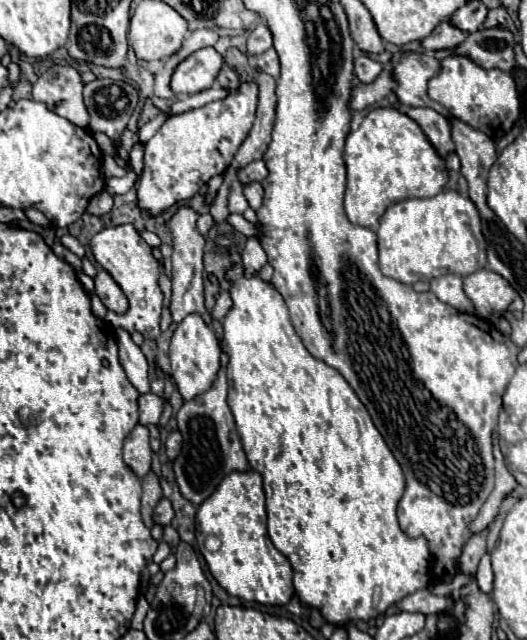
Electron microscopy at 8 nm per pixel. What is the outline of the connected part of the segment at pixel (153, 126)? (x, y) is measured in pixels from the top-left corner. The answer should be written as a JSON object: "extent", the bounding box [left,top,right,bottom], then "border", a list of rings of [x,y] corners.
{"extent":[138,112,170,144],"border":[[[161,112],[159,115],[157,115],[160,116],[160,119],[156,117],[140,127],[138,132],[139,141],[142,144],[145,144],[145,142],[150,140],[163,125],[169,115],[170,114],[168,112]]]}

